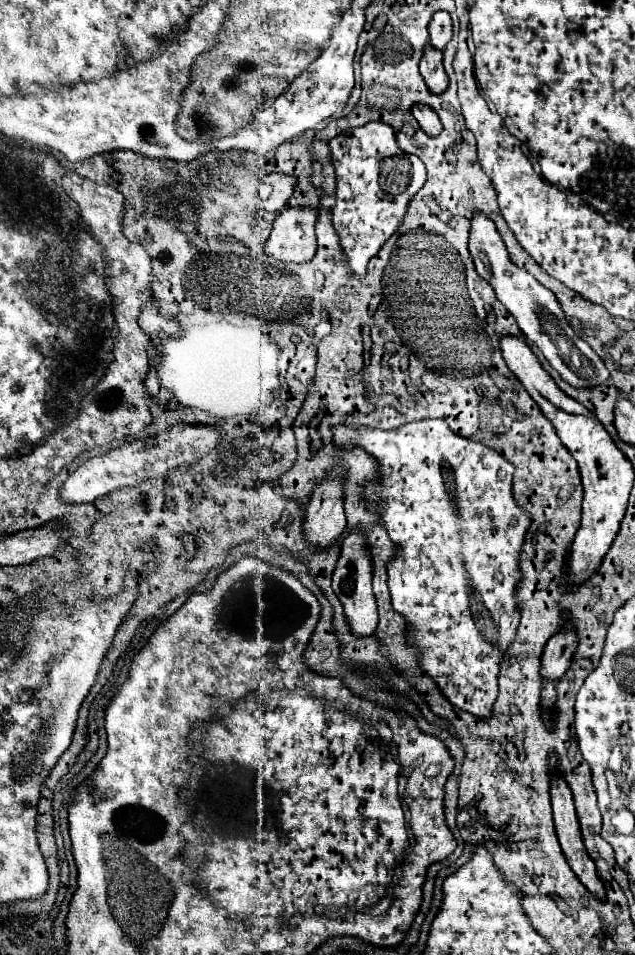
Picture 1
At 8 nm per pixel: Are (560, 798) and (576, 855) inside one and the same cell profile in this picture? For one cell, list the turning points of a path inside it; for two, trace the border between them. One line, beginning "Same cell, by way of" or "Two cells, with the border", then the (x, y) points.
Same cell, by way of (561, 827)

